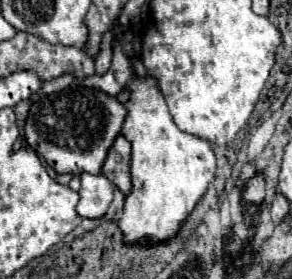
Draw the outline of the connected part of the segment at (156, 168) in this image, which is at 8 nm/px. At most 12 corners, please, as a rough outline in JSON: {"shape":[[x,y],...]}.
{"shape":[[134,74],[126,242],[164,242],[214,178],[210,142],[174,124]]}

